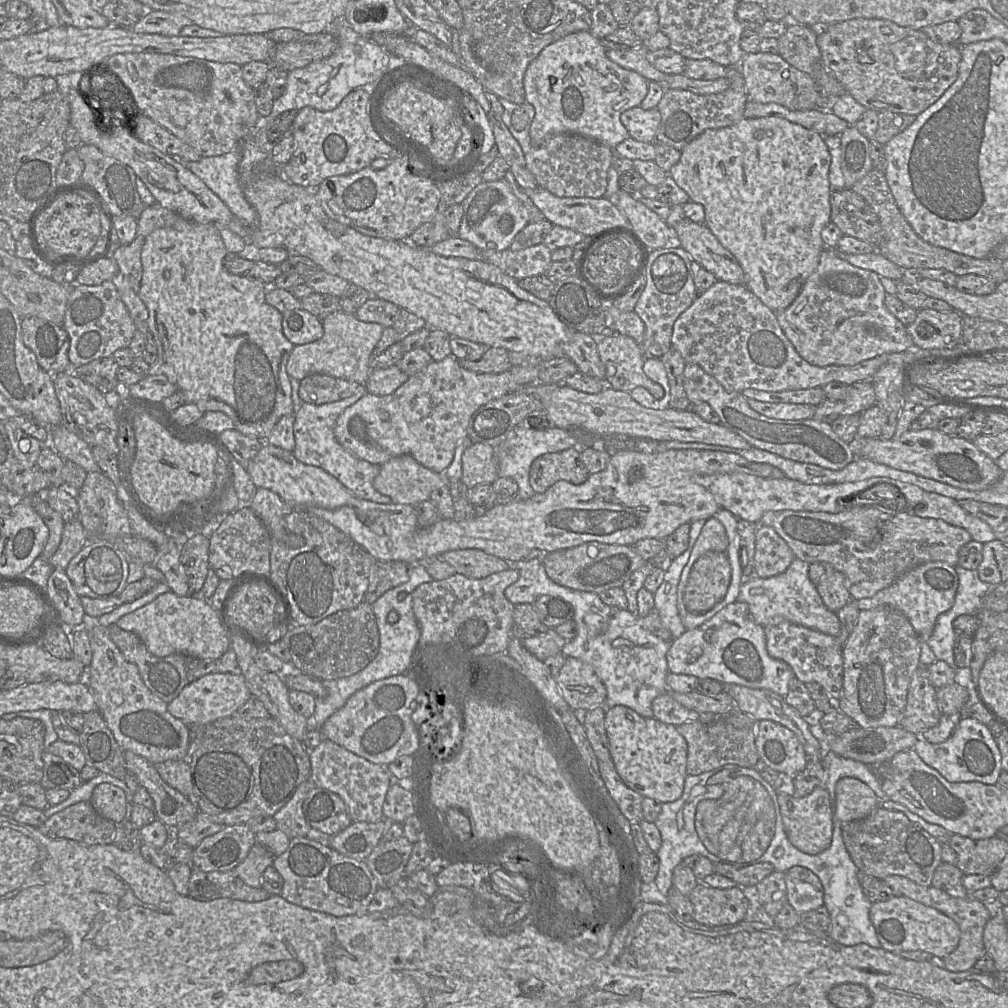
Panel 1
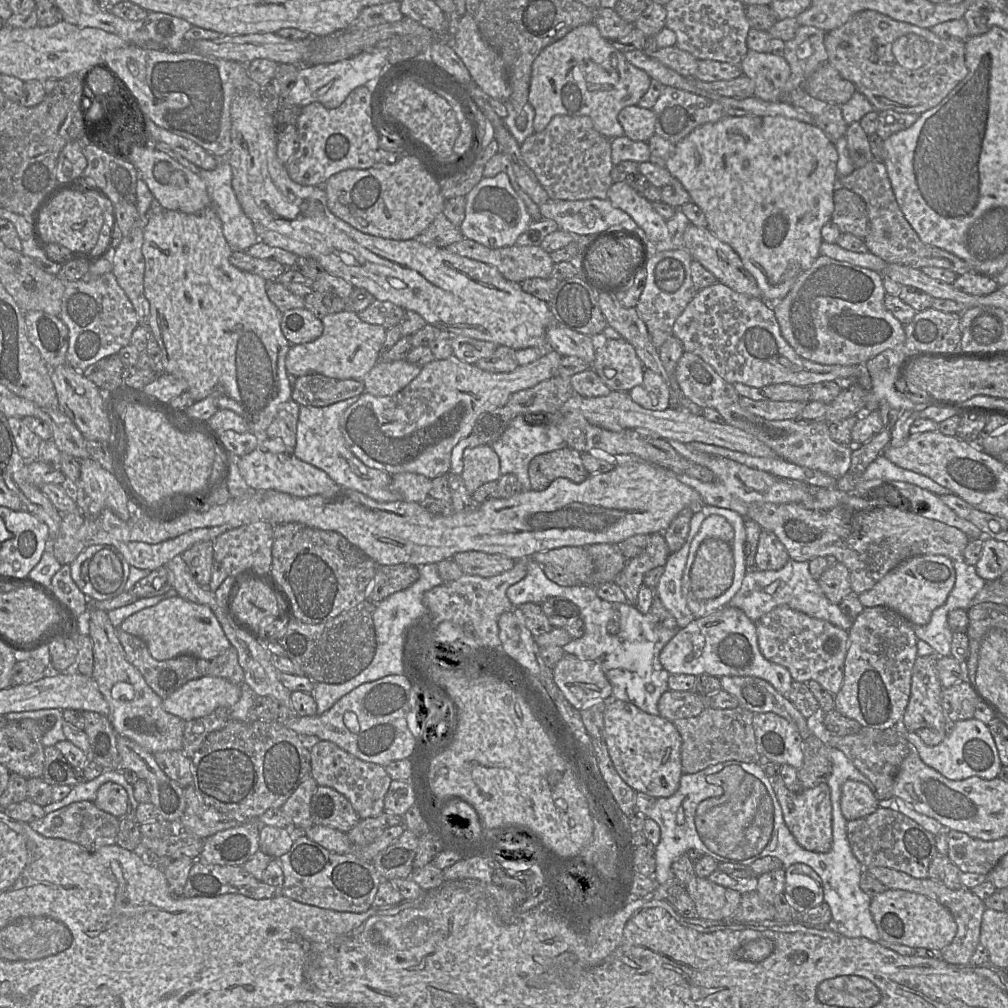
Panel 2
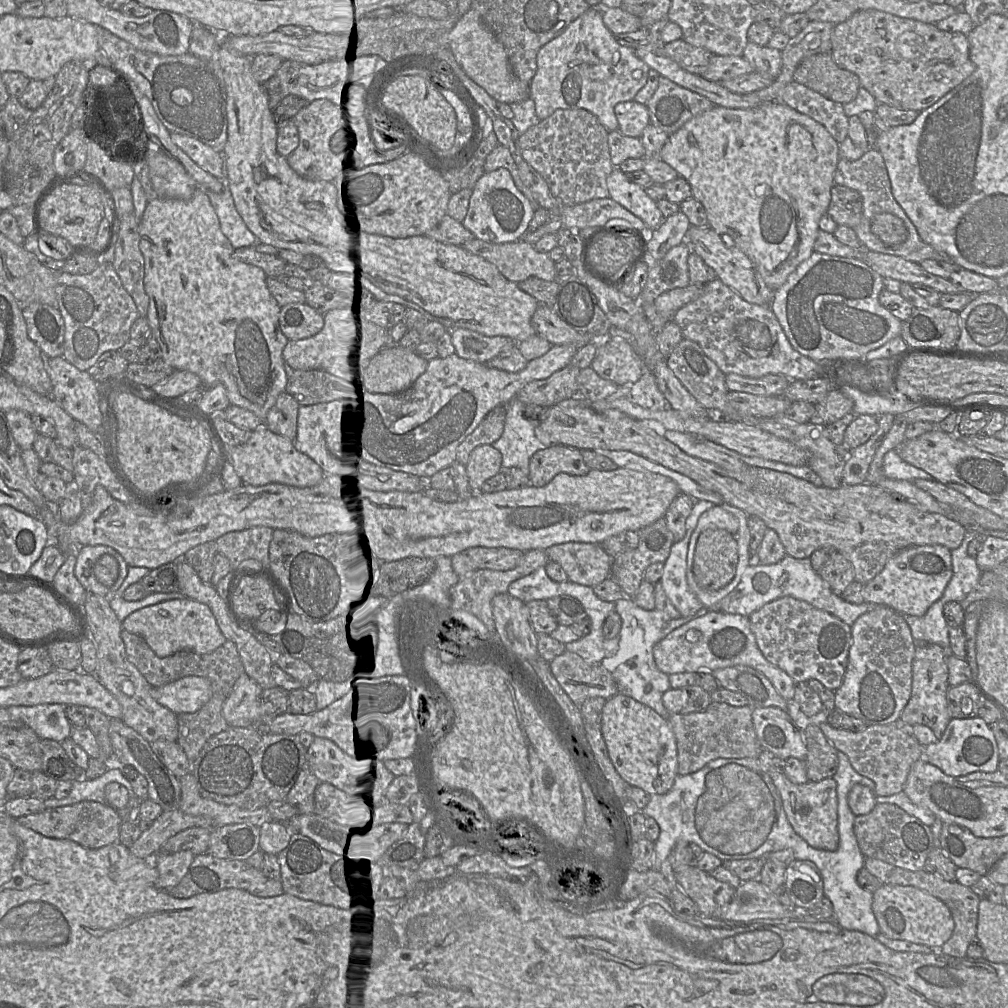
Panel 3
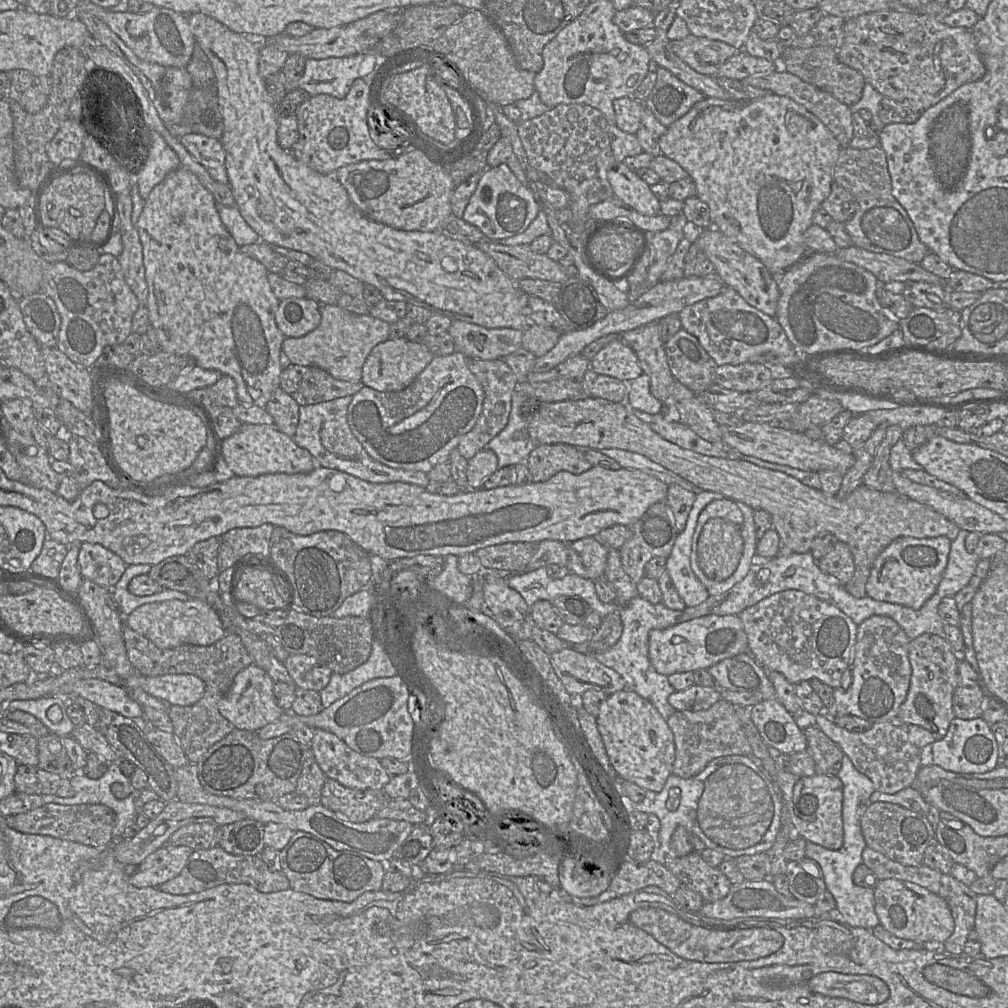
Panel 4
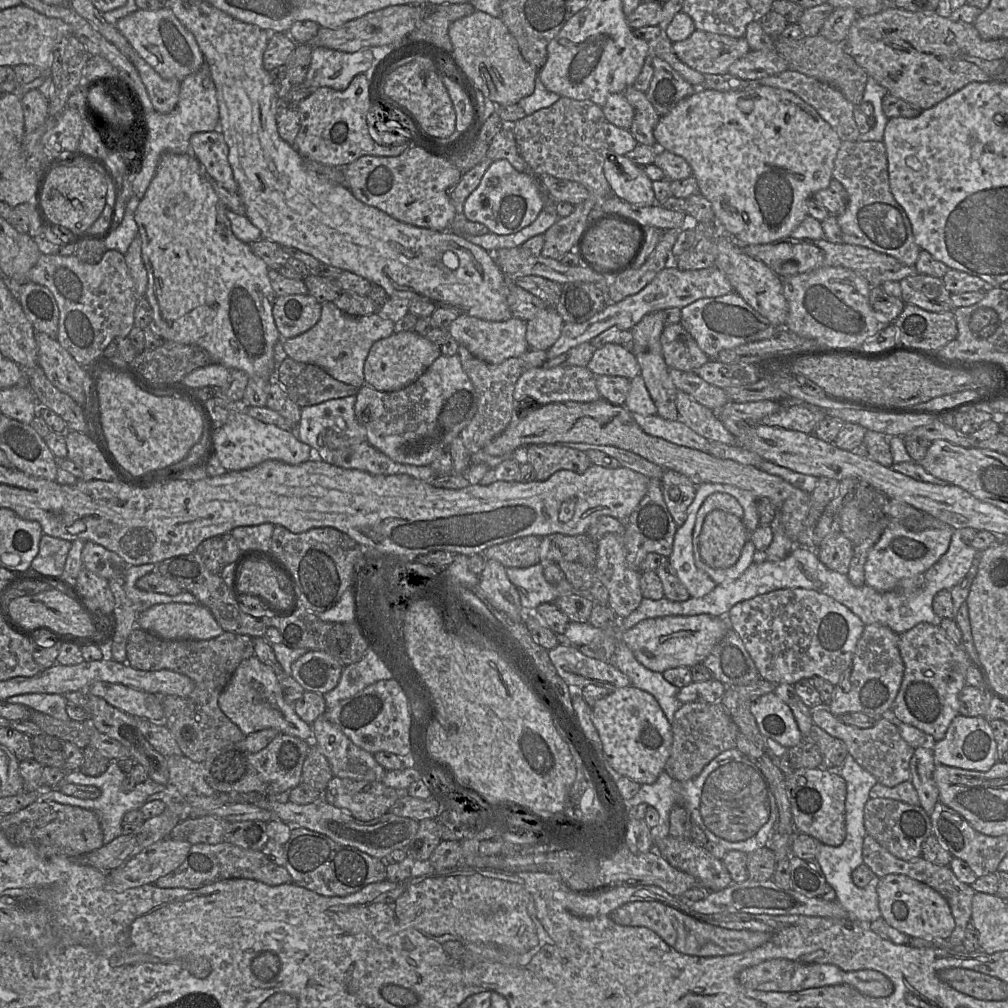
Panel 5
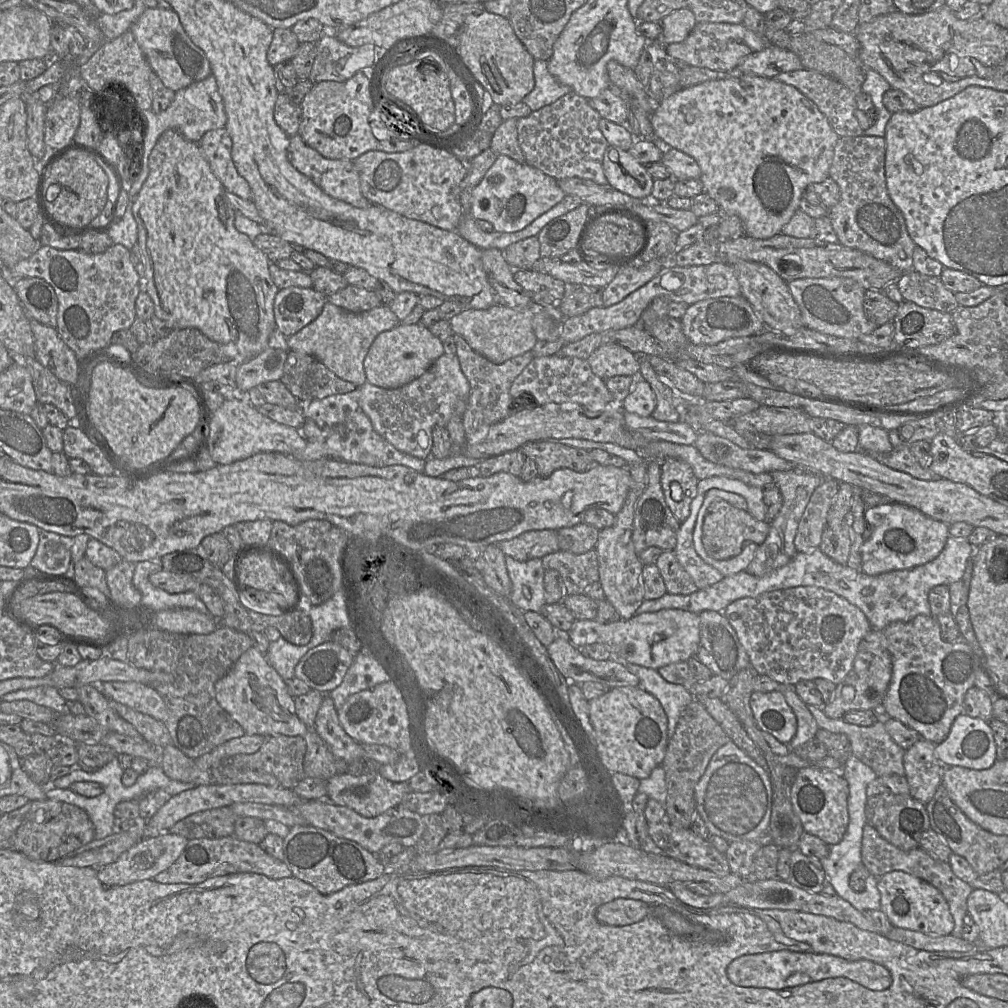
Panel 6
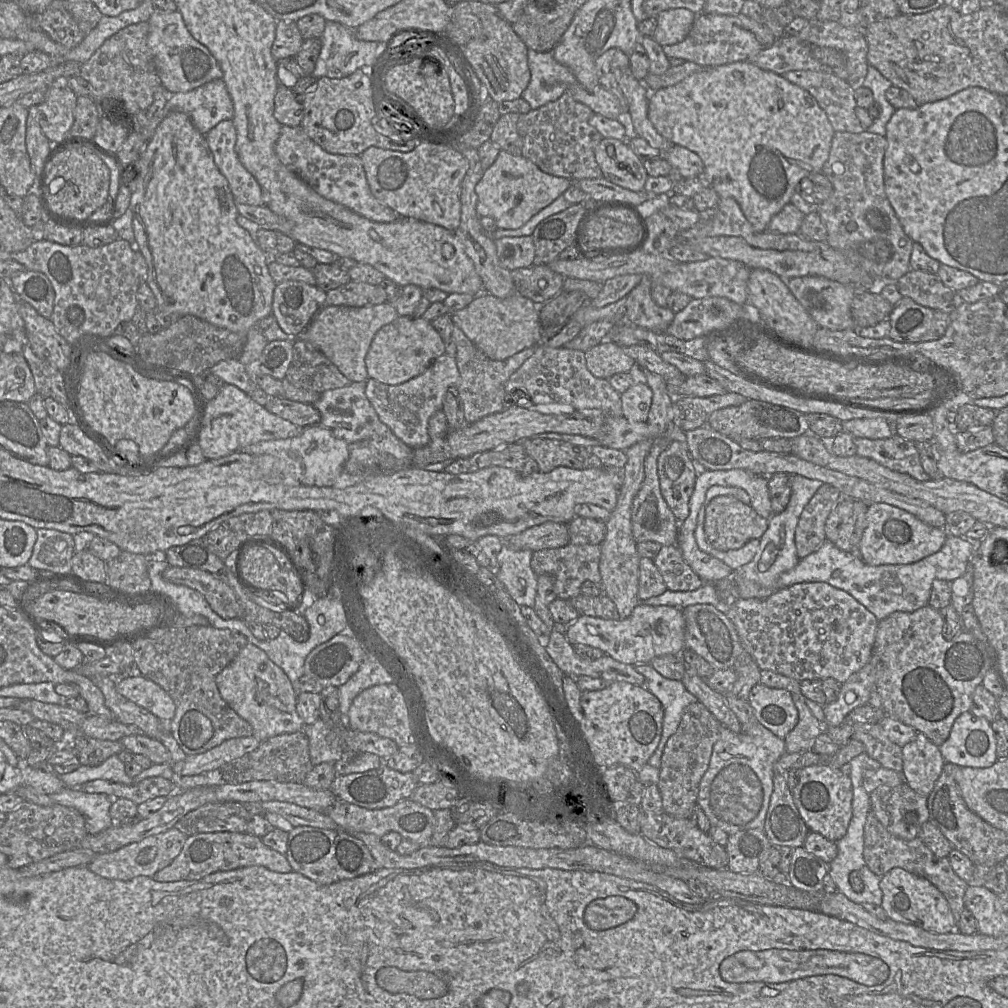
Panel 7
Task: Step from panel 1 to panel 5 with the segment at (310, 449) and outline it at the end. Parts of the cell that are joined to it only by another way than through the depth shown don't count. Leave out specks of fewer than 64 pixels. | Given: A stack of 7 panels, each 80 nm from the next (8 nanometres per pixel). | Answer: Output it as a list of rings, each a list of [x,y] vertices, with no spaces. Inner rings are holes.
[[[352,395],[301,408],[301,419],[295,429],[298,439],[309,445],[313,449],[314,456],[323,462],[372,475],[406,474],[432,484],[438,475],[430,465],[414,466],[397,463],[369,443],[365,428],[355,417],[355,402],[356,395]]]

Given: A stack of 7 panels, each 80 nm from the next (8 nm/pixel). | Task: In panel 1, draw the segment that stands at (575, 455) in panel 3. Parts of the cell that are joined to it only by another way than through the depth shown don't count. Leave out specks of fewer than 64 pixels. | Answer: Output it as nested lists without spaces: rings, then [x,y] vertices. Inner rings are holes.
[[[572,447],[536,458],[530,466],[529,483],[534,493],[540,494],[557,481],[580,485],[588,476],[589,472],[581,460],[581,448]]]

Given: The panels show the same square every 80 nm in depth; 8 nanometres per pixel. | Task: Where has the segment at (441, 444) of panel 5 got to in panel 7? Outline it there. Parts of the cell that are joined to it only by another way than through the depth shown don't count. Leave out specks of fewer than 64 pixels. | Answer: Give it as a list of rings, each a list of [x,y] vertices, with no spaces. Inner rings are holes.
[[[444,353],[435,359],[421,375],[402,384],[387,385],[368,378],[365,394],[380,421],[388,426],[403,443],[412,449],[417,449],[430,442],[429,419],[436,411],[443,408],[443,399],[449,387],[458,387],[460,381],[455,357]]]

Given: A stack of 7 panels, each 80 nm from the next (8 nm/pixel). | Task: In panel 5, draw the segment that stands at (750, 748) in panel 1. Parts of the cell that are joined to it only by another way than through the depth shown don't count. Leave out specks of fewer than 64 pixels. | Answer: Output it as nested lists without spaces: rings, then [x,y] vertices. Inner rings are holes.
[[[721,701],[683,704],[675,712],[671,727],[673,742],[664,771],[680,782],[695,778],[720,753],[736,748],[737,735],[740,732]]]

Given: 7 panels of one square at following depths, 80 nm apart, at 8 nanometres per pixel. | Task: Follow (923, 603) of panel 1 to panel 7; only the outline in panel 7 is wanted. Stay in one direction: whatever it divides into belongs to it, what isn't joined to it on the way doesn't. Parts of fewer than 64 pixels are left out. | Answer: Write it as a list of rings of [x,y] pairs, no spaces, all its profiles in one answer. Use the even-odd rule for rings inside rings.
[[[875,503],[867,507],[866,527],[860,541],[861,559],[870,566],[914,563],[938,552],[947,536],[945,529],[930,526],[898,507]]]

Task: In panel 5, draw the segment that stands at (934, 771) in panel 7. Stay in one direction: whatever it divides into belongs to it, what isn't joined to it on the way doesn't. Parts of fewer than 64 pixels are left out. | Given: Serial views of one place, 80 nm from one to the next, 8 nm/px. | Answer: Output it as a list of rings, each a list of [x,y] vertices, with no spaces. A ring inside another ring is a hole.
[[[923,746],[914,749],[914,754],[910,760],[910,781],[918,793],[919,805],[928,816],[939,801],[939,790],[933,778],[935,767],[933,750]]]

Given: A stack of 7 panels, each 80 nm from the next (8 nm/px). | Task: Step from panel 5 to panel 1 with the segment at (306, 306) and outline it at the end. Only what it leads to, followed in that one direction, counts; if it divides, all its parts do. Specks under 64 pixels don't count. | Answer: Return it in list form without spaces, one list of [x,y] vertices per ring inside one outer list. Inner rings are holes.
[[[296,309],[282,314],[282,331],[294,346],[314,342],[323,336],[323,321],[311,313]]]

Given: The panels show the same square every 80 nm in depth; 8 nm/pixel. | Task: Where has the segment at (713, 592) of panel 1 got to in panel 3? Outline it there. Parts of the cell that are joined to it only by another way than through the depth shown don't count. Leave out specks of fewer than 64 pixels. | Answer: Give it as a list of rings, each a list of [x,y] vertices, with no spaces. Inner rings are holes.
[[[707,527],[698,538],[693,573],[699,587],[716,591],[734,577],[738,563],[736,537],[724,529]]]

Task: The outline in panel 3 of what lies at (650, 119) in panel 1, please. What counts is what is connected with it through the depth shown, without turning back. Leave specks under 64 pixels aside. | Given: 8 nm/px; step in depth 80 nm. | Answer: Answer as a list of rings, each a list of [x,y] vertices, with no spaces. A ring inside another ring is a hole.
[[[630,100],[615,106],[619,131],[630,137],[640,138],[645,127],[650,123],[649,111],[645,104]]]

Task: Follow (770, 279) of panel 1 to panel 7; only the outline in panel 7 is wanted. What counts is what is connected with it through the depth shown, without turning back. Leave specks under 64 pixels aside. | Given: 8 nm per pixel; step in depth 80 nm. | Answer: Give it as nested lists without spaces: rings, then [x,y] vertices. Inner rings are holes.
[[[739,61],[717,67],[706,67],[704,71],[694,73],[676,85],[650,92],[648,117],[660,135],[674,145],[683,146],[695,152],[702,159],[704,164],[702,178],[707,186],[714,189],[720,198],[734,198],[756,232],[768,230],[772,217],[791,201],[792,195],[797,191],[799,183],[804,177],[822,172],[822,168],[828,160],[835,133],[826,113],[808,91],[789,82],[781,75],[760,69],[750,61]]]

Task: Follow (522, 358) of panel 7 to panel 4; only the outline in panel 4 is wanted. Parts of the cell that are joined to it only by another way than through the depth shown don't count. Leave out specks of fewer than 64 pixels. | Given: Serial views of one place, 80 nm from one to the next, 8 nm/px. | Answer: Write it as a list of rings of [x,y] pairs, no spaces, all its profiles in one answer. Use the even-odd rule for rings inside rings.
[[[466,357],[466,363],[484,390],[481,414],[475,426],[460,439],[457,446],[460,454],[469,460],[479,451],[487,447],[487,444],[506,427],[511,412],[512,395],[518,385],[518,381],[511,368],[503,359],[481,360]]]

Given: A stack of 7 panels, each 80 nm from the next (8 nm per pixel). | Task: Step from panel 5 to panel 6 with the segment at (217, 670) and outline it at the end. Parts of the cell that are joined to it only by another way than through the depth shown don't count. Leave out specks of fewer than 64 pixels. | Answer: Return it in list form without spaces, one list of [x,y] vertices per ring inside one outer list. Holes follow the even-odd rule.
[[[141,625],[130,635],[129,663],[136,668],[170,673],[175,678],[171,684],[156,685],[156,690],[168,710],[165,725],[172,744],[186,756],[196,759],[226,741],[245,735],[241,725],[217,702],[215,684],[252,646],[247,633],[225,626],[218,626],[210,634],[179,634]]]

